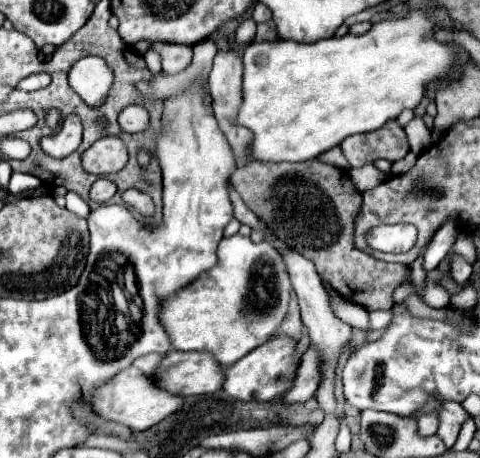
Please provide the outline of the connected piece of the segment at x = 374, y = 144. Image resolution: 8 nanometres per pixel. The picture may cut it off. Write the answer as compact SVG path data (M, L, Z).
M387 121L381 129L361 135L351 135L341 143L343 155L349 163L349 169L363 167L375 159L399 161L409 153L409 143L405 129L395 121Z

